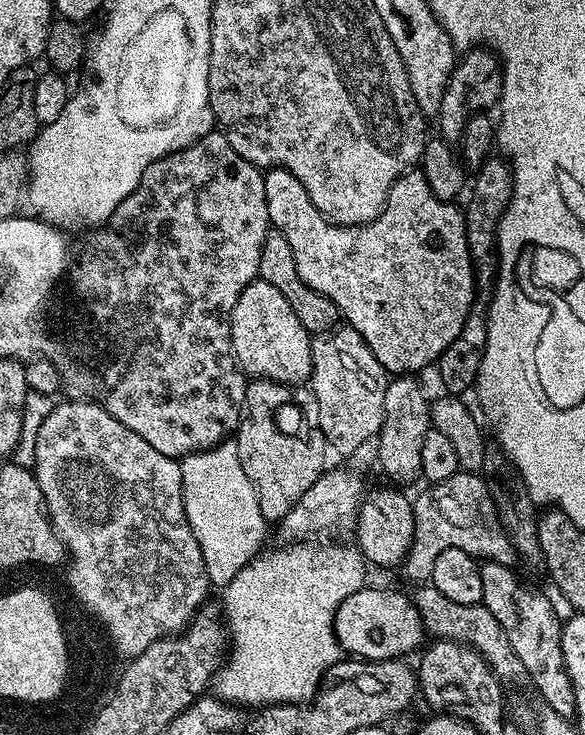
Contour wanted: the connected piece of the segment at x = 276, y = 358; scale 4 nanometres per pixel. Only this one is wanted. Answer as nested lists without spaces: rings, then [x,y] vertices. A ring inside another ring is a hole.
[[[255,279],[240,291],[230,317],[232,326],[232,350],[236,354],[236,363],[249,377],[277,380],[279,384],[293,386],[309,379],[312,375],[312,340],[309,329],[296,317],[292,303],[274,286],[262,279]]]

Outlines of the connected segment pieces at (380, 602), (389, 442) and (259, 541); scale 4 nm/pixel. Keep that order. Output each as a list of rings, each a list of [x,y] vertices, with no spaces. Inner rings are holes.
[[[371,586],[359,588],[357,592],[350,594],[350,598],[346,598],[346,602],[342,602],[342,606],[336,611],[336,620],[332,625],[341,649],[353,657],[367,661],[407,657],[407,652],[414,651],[416,647],[419,649],[425,643],[424,636],[426,637],[424,619],[416,609],[415,599],[409,593],[407,596],[406,593],[395,592],[392,588],[371,588]]]
[[[400,374],[389,379],[384,403],[384,421],[375,445],[376,452],[380,455],[381,470],[390,479],[397,480],[392,481],[397,485],[420,476],[422,438],[426,438],[430,427],[430,400],[424,397],[424,388],[416,379],[412,374]]]
[[[225,439],[202,452],[183,457],[180,460],[180,473],[184,483],[184,509],[192,533],[198,538],[209,581],[217,586],[229,584],[234,574],[255,560],[265,547],[266,527],[256,490],[240,465],[235,439]]]

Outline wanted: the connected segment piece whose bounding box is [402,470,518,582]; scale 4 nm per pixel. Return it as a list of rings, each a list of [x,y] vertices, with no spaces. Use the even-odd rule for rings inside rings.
[[[461,470],[446,482],[434,484],[425,487],[425,489],[420,497],[415,497],[412,506],[414,510],[414,542],[402,565],[406,579],[420,580],[416,582],[431,581],[434,558],[438,558],[438,554],[442,554],[442,550],[450,550],[451,548],[466,550],[466,554],[475,556],[484,562],[509,566],[515,565],[514,562],[517,563],[516,547],[510,542],[502,522],[496,516],[496,506],[490,498],[488,485],[479,475]]]

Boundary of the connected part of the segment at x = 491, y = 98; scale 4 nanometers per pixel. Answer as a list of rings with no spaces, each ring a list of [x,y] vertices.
[[[483,46],[465,51],[457,59],[456,68],[450,74],[446,94],[442,94],[442,106],[438,113],[438,121],[440,120],[439,135],[449,144],[459,145],[464,138],[466,122],[470,122],[472,116],[487,113],[499,105],[503,81],[504,69],[499,56],[495,52]]]

